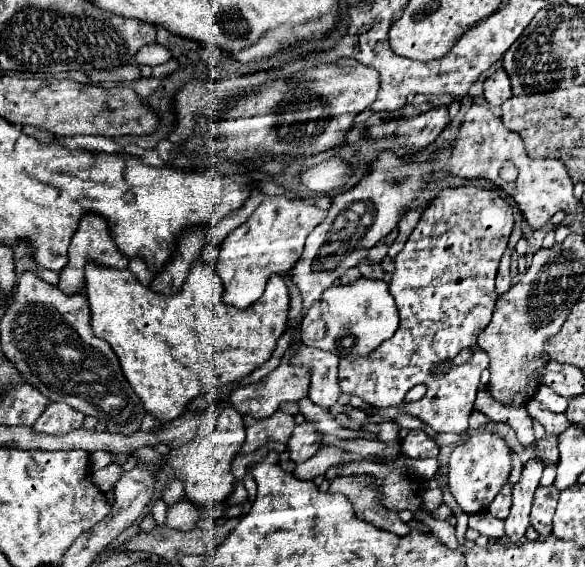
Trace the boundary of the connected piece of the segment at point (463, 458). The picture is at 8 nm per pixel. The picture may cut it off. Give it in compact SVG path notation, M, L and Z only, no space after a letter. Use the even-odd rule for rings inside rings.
M479 431L473 437L469 437L469 441L455 447L455 451L449 457L447 467L449 467L449 473L447 473L449 489L453 497L457 499L459 507L467 515L475 515L475 513L487 511L487 505L491 505L499 489L503 489L503 485L509 481L511 467L513 467L511 449L505 443L505 439L499 437L497 433Z

